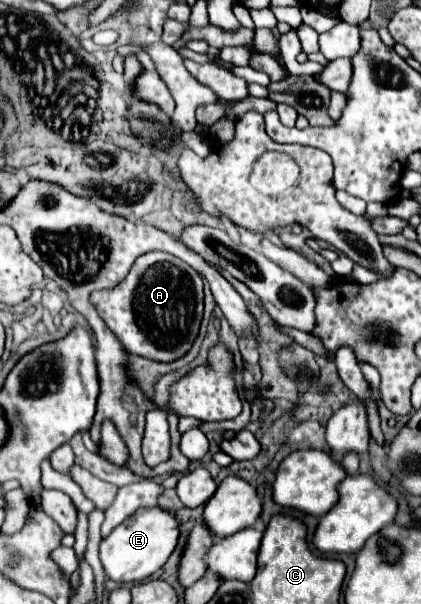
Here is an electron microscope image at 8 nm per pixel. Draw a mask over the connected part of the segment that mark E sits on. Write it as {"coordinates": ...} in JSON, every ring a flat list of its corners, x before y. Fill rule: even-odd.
{"coordinates":[[160,507,140,509,122,525,118,525,106,539,100,543,100,561,108,579,116,583,134,583,156,573,178,541,178,519]]}

